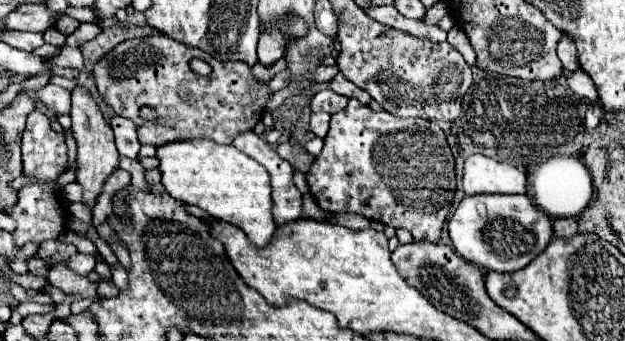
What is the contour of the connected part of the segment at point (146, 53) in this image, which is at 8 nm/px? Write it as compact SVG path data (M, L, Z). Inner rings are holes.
M151 36L151 38L135 38L127 40L119 46L115 46L107 56L103 56L95 64L95 84L103 100L123 118L129 118L137 124L137 134L141 144L153 144L153 146L165 146L171 142L183 142L183 140L195 140L195 138L209 138L217 144L231 144L235 134L241 134L245 130L253 130L253 126L261 120L263 108L271 96L267 90L267 84L259 84L251 76L251 68L243 62L221 62L213 56L209 56L203 50L185 46L181 42L175 42L167 36ZM201 58L205 60L213 70L209 76L199 76L191 70L189 60ZM141 106L149 106L157 118L145 120L141 116Z

